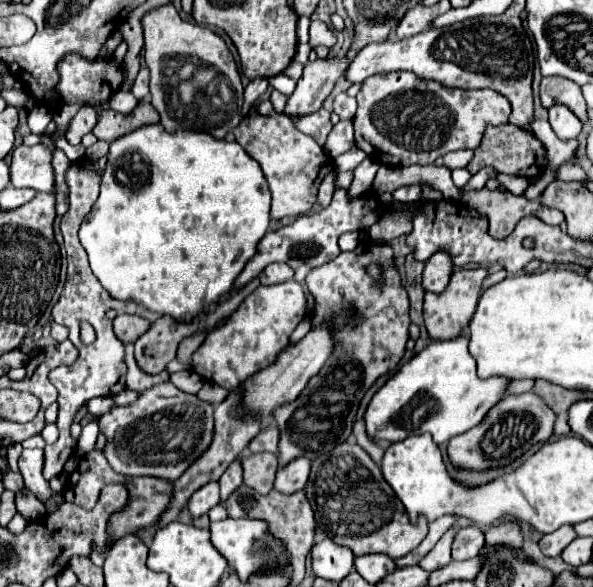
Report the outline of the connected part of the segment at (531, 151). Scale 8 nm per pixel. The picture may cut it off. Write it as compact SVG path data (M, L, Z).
M513 124L487 126L483 142L479 148L475 148L475 156L467 164L467 170L471 174L477 174L477 170L483 166L493 166L497 172L503 172L503 174L533 178L545 170L545 148L541 148L541 142L533 134L521 130L519 126L513 126Z

